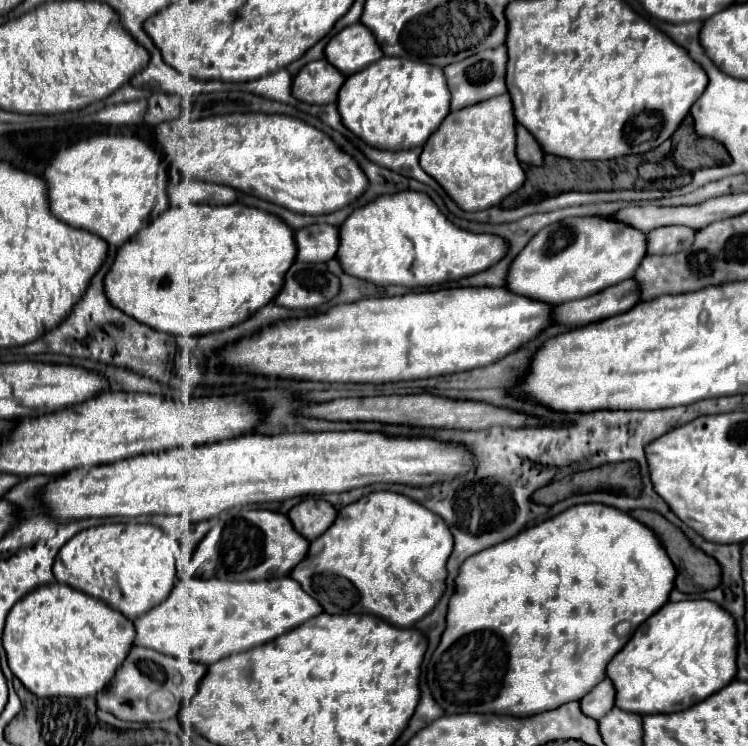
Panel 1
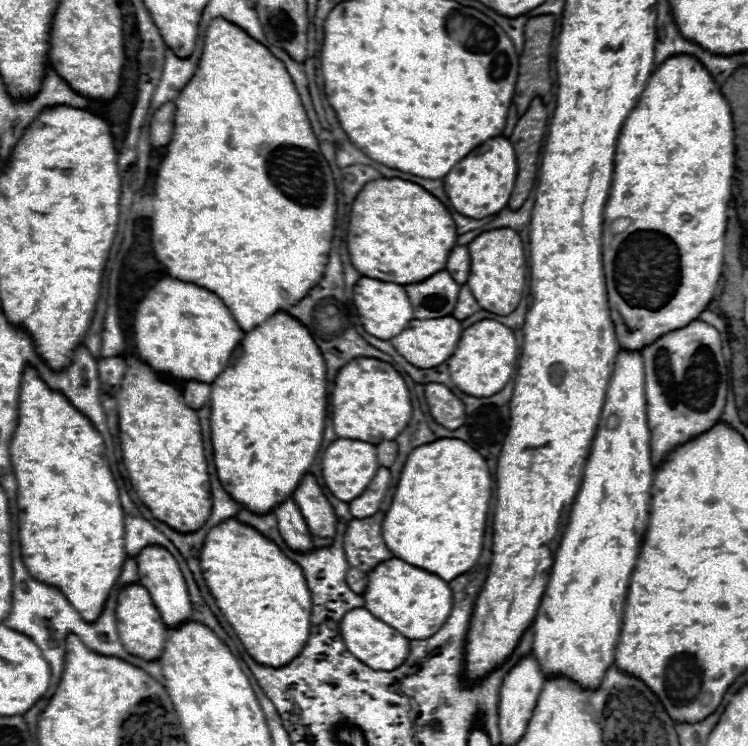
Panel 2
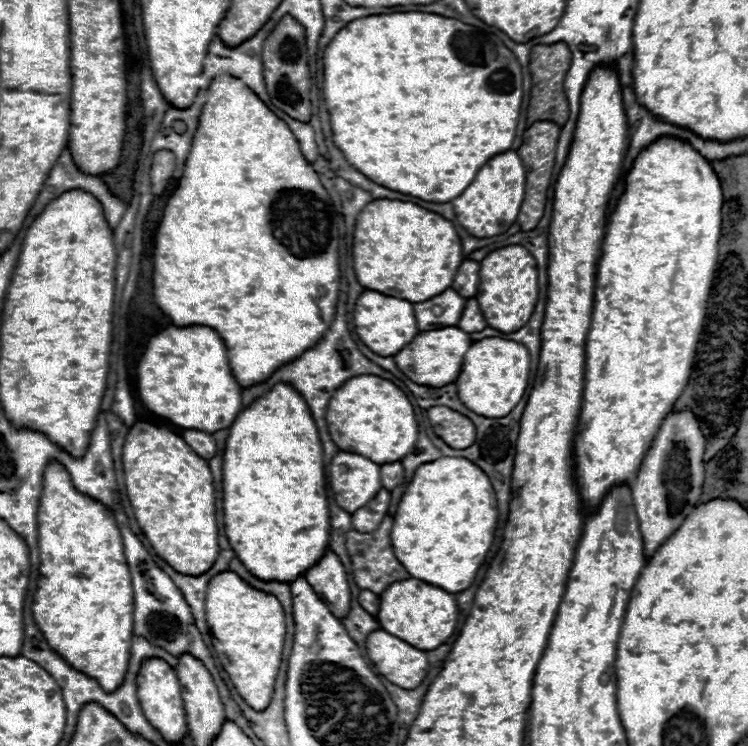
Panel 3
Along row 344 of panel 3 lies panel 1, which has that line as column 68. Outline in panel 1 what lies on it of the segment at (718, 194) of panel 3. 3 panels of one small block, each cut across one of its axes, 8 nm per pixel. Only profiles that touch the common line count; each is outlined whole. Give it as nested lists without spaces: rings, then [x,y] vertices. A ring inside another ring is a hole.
[[[52,582],[28,592],[6,616],[4,650],[12,674],[40,698],[96,696],[134,644],[134,624],[102,600]]]

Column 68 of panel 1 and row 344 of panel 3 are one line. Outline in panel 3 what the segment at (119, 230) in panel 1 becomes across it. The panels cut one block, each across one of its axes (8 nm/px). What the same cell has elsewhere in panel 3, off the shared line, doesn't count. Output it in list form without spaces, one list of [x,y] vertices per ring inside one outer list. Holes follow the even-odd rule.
[[[166,326],[148,340],[138,362],[138,394],[158,416],[168,418],[180,428],[204,428],[216,432],[228,428],[242,408],[242,388],[236,382],[226,344],[208,326]]]

